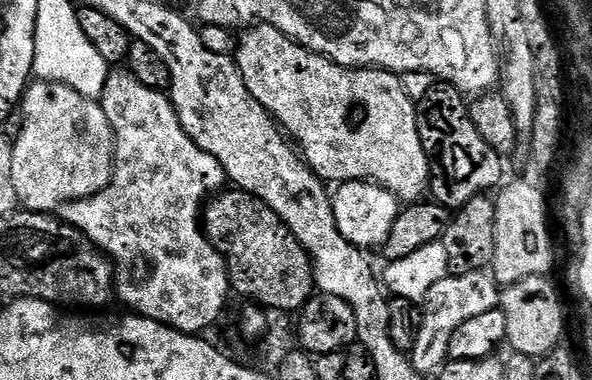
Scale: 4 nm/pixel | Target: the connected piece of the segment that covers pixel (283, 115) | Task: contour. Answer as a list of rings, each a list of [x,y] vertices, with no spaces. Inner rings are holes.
[[[263,23],[240,33],[235,59],[247,90],[251,90],[253,97],[292,137],[305,163],[321,181],[368,180],[386,188],[401,202],[417,202],[426,195],[430,187],[431,158],[423,150],[419,138],[417,104],[407,98],[400,75],[379,68],[344,68],[325,56],[309,52],[302,44],[296,44],[279,30]]]

